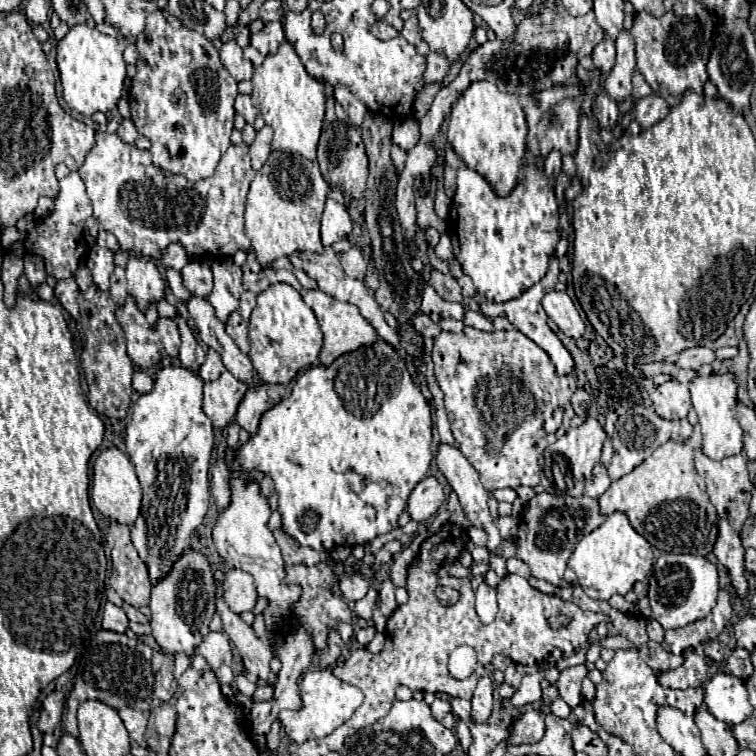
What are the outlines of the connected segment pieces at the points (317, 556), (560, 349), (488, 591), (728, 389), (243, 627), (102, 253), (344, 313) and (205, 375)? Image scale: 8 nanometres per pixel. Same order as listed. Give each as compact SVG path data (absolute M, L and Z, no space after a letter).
M283 527L275 529L273 531L279 547L281 547L281 553L283 553L283 559L285 559L285 565L293 565L293 563L309 563L309 565L315 565L321 561L321 553L311 549L311 547L303 547L299 545L293 537L289 537Z
M539 281L537 285L533 285L531 289L527 289L523 295L519 295L517 299L511 299L507 303L481 303L481 313L489 319L493 317L507 317L523 335L527 335L531 341L535 341L541 349L547 351L547 355L553 359L555 367L557 367L557 373L559 375L565 375L565 373L571 373L573 369L573 357L569 355L569 351L565 349L565 345L559 341L559 337L549 329L547 325L547 313L543 311L541 307L541 299L543 295L547 293L547 287L544 287L542 281Z
M481 583L475 591L477 597L477 615L481 617L483 623L491 623L497 615L497 599L495 599L495 589L489 587L487 583Z
M729 373L725 375L697 375L691 381L691 401L699 415L699 425L703 431L703 453L713 459L721 461L725 457L737 455L743 451L743 431L735 415L737 405L737 385Z
M217 599L217 613L221 615L223 631L229 635L229 639L233 641L237 653L241 655L241 659L245 663L245 673L247 673L245 677L253 683L257 679L263 679L269 685L275 685L277 675L269 667L269 661L273 659L271 645L257 639L251 625L247 625L237 613L229 611L229 607L223 599Z
M93 245L87 253L87 267L93 275L93 285L101 291L109 291L109 277L115 269L113 251L105 251L103 247Z
M311 289L307 293L303 293L303 301L313 309L313 313L317 315L317 321L321 325L321 331L323 331L323 349L321 349L321 355L319 355L319 361L323 365L329 365L333 363L339 355L343 353L349 353L349 351L355 351L357 347L365 345L365 343L373 343L373 339L377 339L377 333L375 329L369 325L369 321L359 313L359 309L351 303L343 303L343 301L337 301L335 297L323 293L321 289Z
M209 349L209 351L207 351L207 361L205 361L205 363L201 365L201 369L199 369L199 377L201 377L205 383L209 383L209 381L215 381L223 371L225 371L225 365L223 365L221 357L217 355L217 351Z

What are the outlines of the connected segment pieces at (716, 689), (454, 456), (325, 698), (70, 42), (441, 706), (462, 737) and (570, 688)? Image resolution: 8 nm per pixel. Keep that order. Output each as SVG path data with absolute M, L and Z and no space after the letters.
M717 673L705 685L705 703L715 719L731 727L743 723L753 713L745 683L729 673Z
M439 445L439 451L437 451L437 467L443 471L443 475L447 477L447 481L449 481L449 485L453 487L453 491L457 493L457 497L459 497L459 501L461 501L461 507L463 507L463 511L465 511L465 517L469 519L469 523L473 525L473 527L479 527L479 529L483 529L485 533L487 533L487 549L490 552L495 551L499 545L501 545L501 535L499 535L499 529L497 529L497 525L495 525L495 521L493 521L493 517L491 517L491 513L489 513L489 507L487 507L487 499L489 499L489 493L487 493L487 489L481 485L481 481L479 481L479 475L477 475L477 471L473 469L473 465L461 455L461 451L457 451L457 447L453 447L453 445Z
M319 669L319 671L307 671L301 679L301 699L303 709L301 711L281 711L279 719L287 731L287 735L295 743L305 743L307 739L319 739L329 733L333 733L339 725L343 725L357 707L361 707L365 695L359 687L349 685L341 679L337 679L331 669Z
M77 25L73 27L65 39L59 41L57 45L57 65L61 73L61 87L63 87L63 99L65 103L89 117L97 111L109 113L117 109L117 101L121 97L123 81L127 77L125 73L125 59L123 59L123 49L125 41L117 37L103 35L97 29L91 29L87 25Z
M435 699L435 701L433 701L433 705L431 705L431 711L433 711L433 717L435 717L437 721L441 721L441 719L451 711L451 705L449 705L449 701Z
M465 721L457 723L457 737L459 737L459 743L461 743L463 751L467 753L469 745L471 745L471 735L469 735L469 727L465 727Z
M575 665L561 671L555 687L559 689L559 695L567 701L569 707L575 707L581 703L581 681L585 677L587 677L585 665Z

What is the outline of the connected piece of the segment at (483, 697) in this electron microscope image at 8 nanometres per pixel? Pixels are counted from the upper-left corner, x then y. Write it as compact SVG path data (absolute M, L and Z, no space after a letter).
M481 677L477 683L477 689L473 693L473 719L477 719L479 723L485 723L491 715L491 705L493 705L493 691L495 691L495 683L491 677Z

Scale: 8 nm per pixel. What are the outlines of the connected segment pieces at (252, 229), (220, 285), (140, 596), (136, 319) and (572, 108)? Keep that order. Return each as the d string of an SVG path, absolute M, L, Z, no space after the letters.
M271 151L265 165L251 181L245 207L245 233L251 239L261 265L275 261L277 257L289 257L293 251L323 251L319 221L327 191L329 185L321 179L321 171L313 161L293 153Z
M233 257L219 259L211 265L213 269L213 289L211 295L205 297L215 309L215 315L221 323L227 323L229 315L239 309L239 297L241 297L241 267L235 265Z
M112 522L107 531L107 543L111 548L109 585L133 607L149 605L149 571L131 543L131 527Z
M133 297L125 301L125 307L117 309L117 319L127 335L127 355L137 369L149 369L153 365L159 365L163 357L177 357L181 337L173 321L159 319L155 331L151 331L145 315L139 311Z
M557 85L549 91L539 91L529 95L525 103L525 115L529 125L527 147L535 157L547 157L553 149L561 151L561 155L573 155L577 151L579 135L579 109L581 109L581 93L577 85Z

